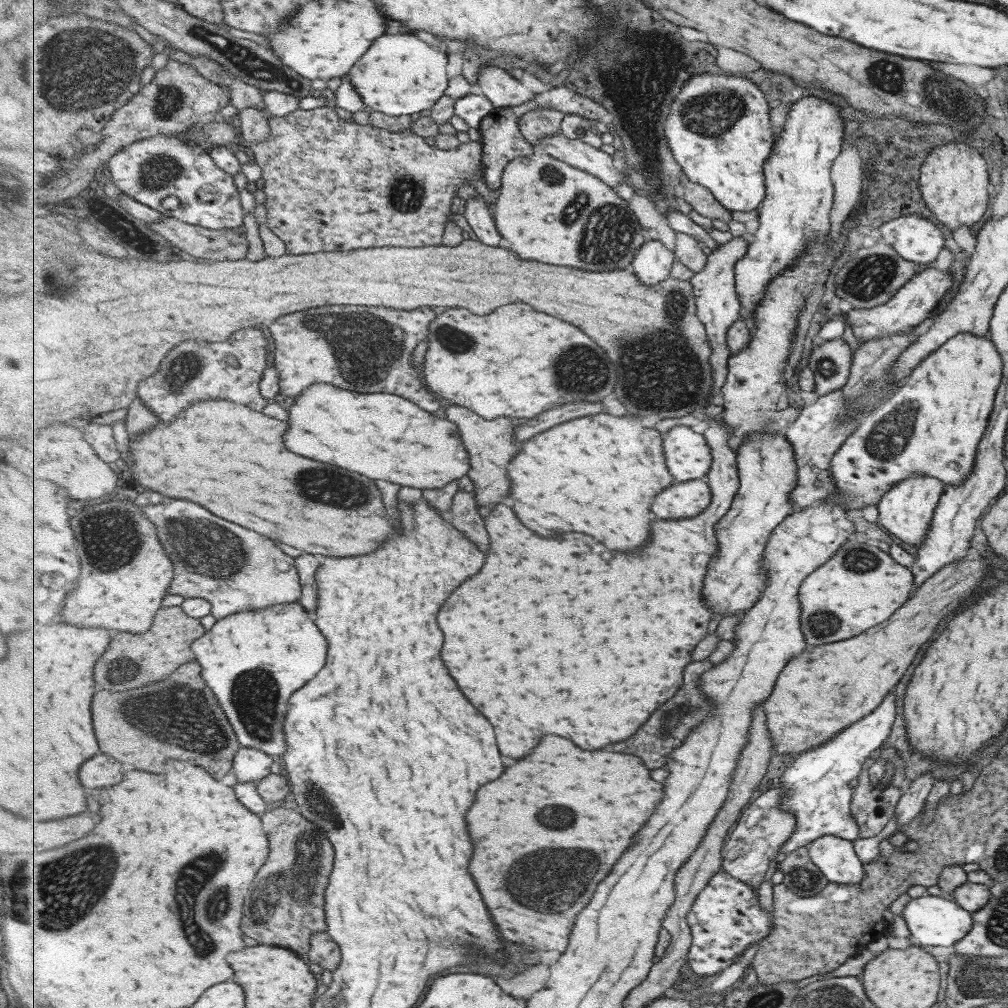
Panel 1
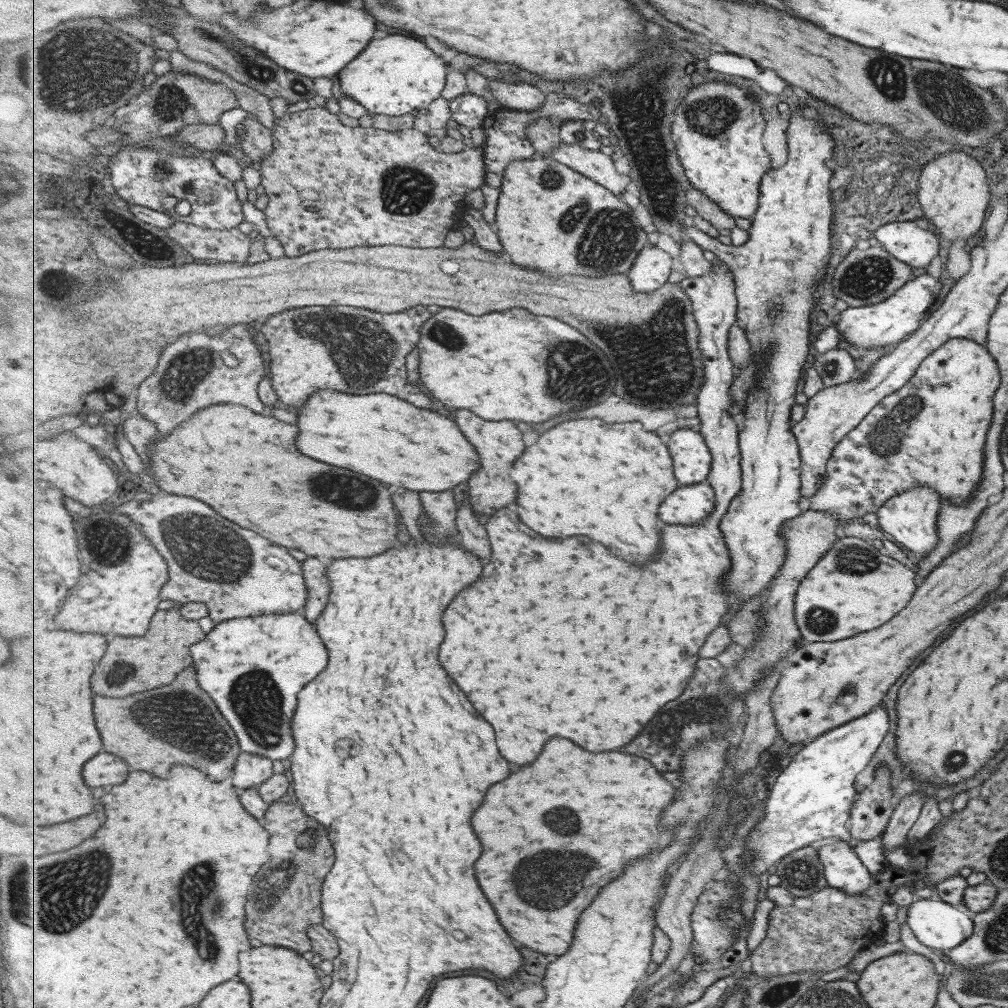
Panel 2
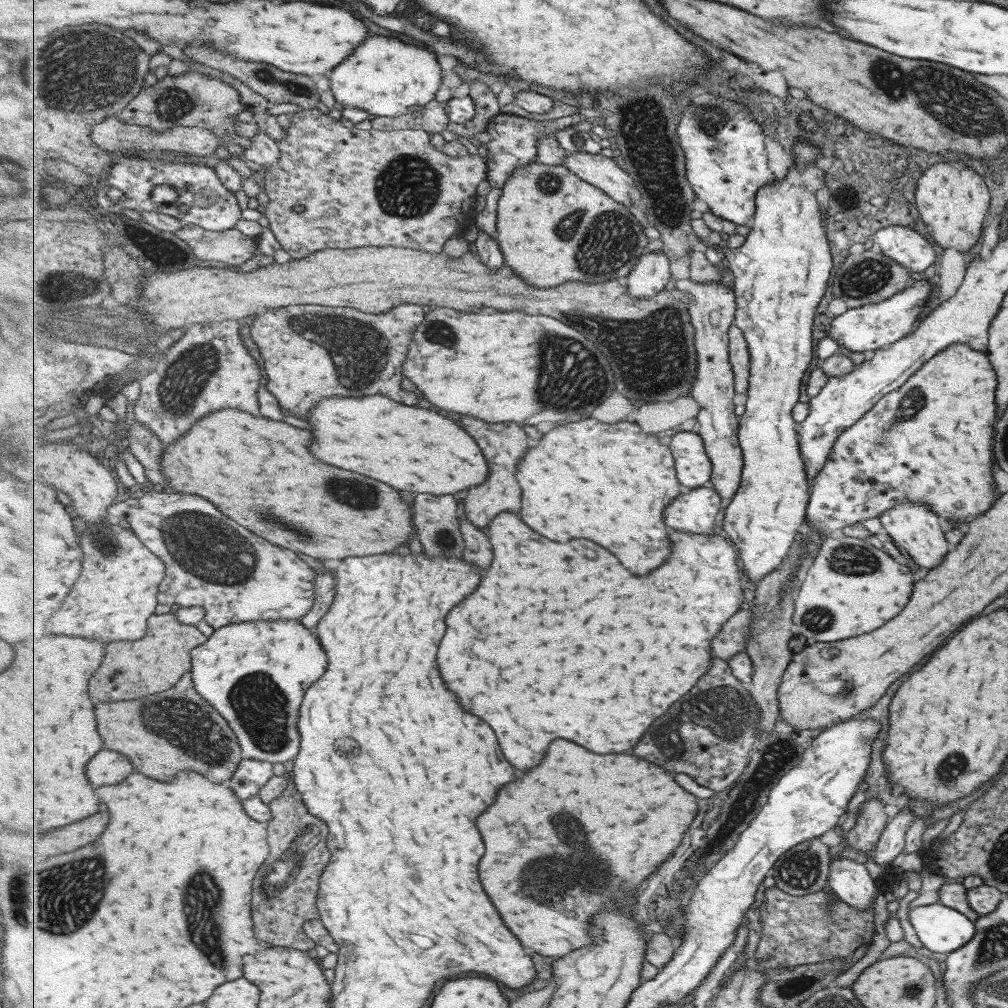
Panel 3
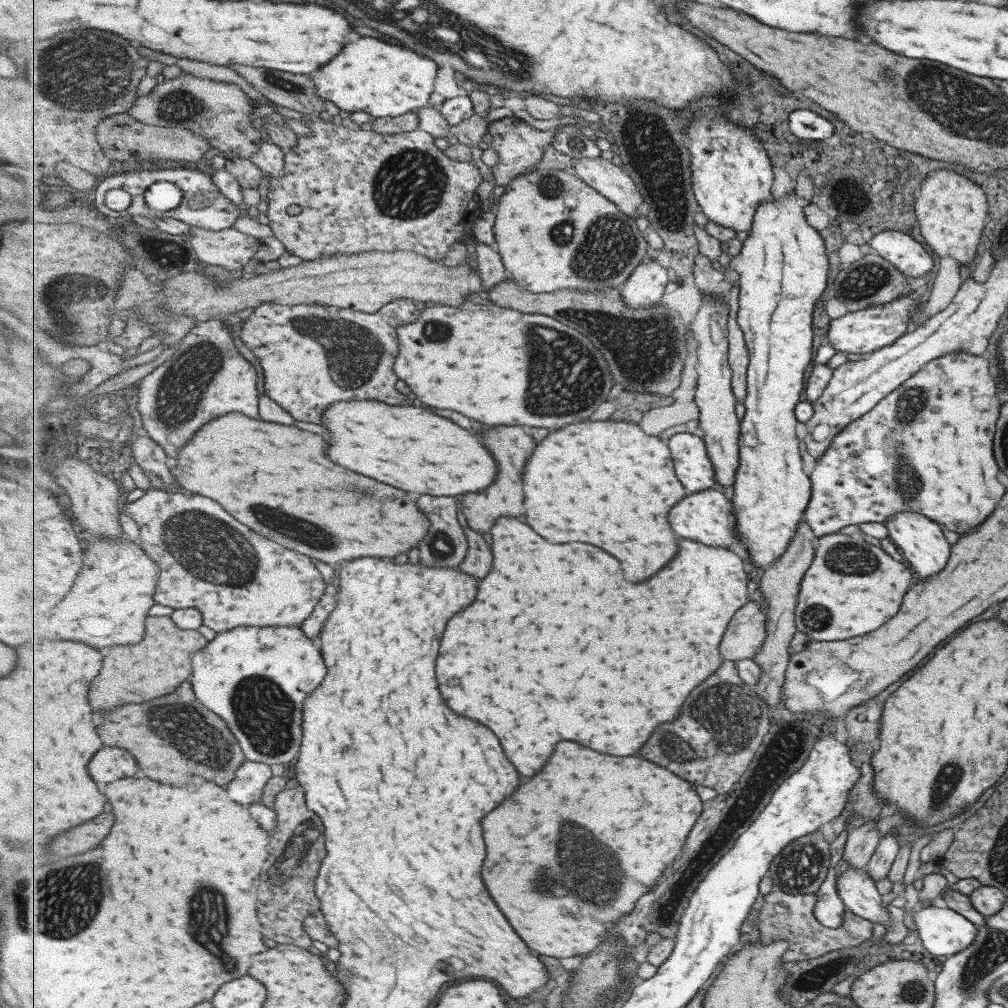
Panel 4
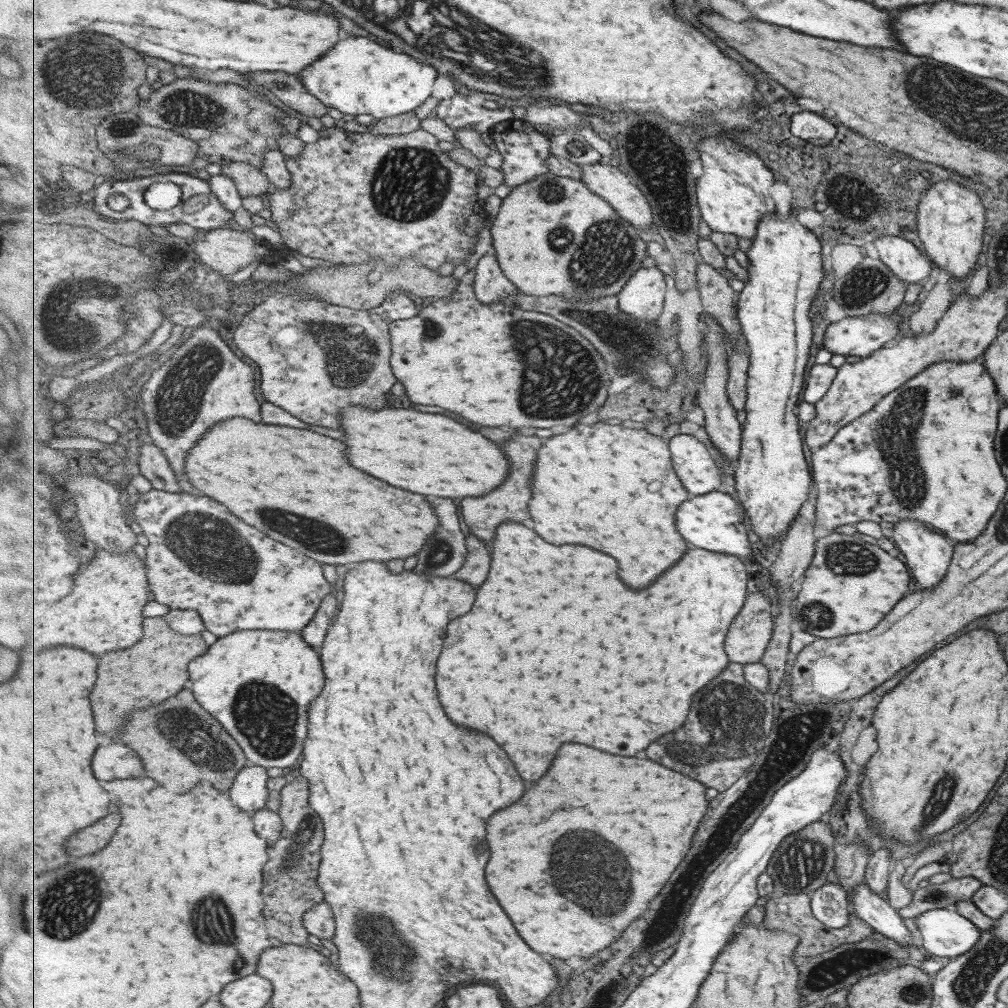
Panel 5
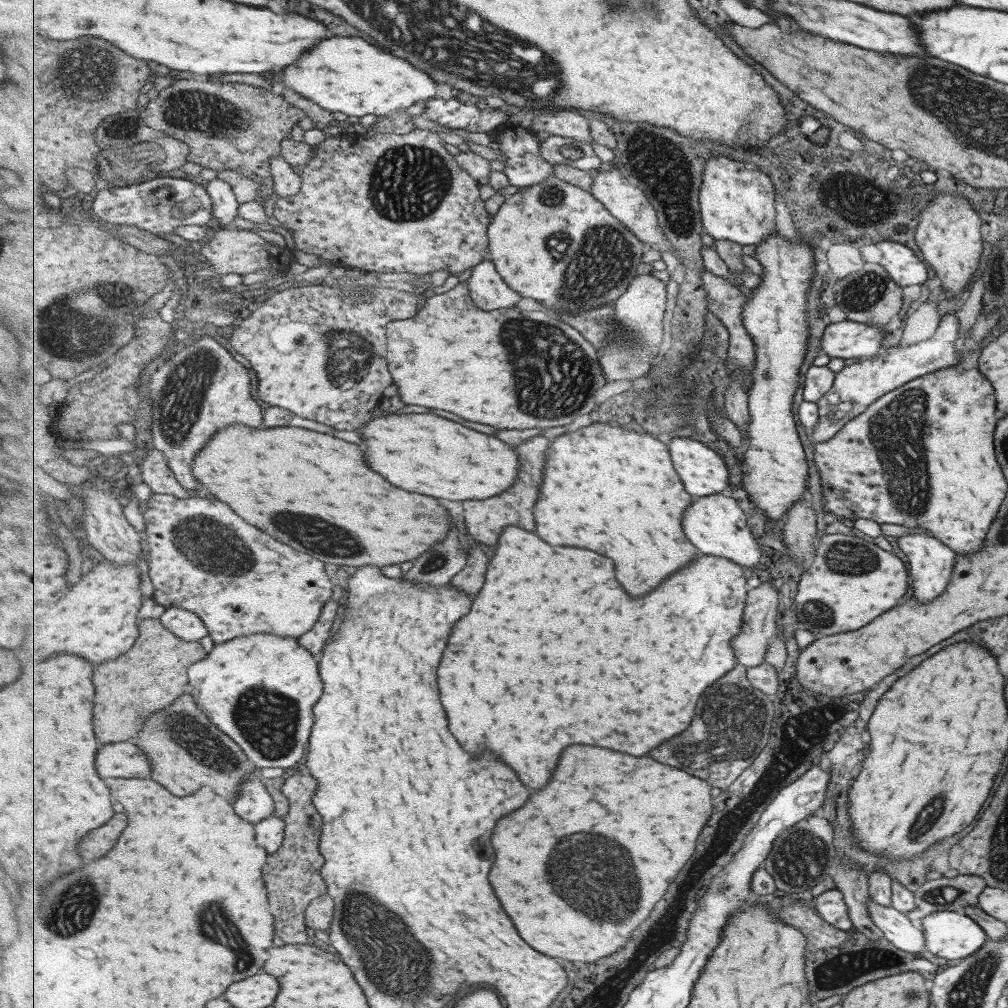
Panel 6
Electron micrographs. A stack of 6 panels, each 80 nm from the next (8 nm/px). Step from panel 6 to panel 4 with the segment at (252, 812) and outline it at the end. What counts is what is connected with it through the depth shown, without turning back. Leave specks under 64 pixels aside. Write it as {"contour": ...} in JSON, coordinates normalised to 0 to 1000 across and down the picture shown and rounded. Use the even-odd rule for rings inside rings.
{"contour":[[[244,754],[236,762],[233,774],[227,778],[227,786],[231,794],[247,802],[260,796],[262,782],[269,771],[271,771],[269,759]]]}

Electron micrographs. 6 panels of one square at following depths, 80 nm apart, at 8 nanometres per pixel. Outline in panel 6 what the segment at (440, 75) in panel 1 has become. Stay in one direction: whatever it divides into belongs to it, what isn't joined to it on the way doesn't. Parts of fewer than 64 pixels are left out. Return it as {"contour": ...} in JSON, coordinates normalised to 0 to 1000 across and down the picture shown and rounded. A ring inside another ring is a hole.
{"contour":[[[326,38],[309,56],[301,56],[293,67],[275,71],[269,79],[273,89],[294,89],[328,111],[356,116],[372,113],[386,115],[386,111],[402,109],[418,99],[432,95],[433,79],[408,62],[384,54],[360,38]],[[277,75],[277,81],[275,81]]]}

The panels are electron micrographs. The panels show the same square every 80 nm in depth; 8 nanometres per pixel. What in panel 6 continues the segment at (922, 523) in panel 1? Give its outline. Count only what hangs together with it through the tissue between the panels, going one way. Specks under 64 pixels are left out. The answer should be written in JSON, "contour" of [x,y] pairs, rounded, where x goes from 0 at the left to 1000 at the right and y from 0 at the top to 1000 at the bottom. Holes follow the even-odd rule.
{"contour":[[[896,530],[889,534],[889,539],[900,554],[902,565],[899,566],[904,575],[904,585],[906,585],[904,595],[908,595],[912,599],[924,597],[939,581],[947,556],[946,548],[938,540],[936,540],[936,537],[930,536],[922,530]]]}

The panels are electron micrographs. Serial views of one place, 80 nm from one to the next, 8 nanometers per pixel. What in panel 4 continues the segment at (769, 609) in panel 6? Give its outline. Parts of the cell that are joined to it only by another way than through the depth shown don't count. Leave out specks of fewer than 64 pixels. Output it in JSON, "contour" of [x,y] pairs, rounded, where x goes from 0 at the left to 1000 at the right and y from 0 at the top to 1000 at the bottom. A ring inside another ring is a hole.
{"contour":[[[743,595],[735,605],[729,608],[728,614],[721,622],[715,638],[715,649],[718,655],[747,654],[753,648],[761,633],[760,607]]]}

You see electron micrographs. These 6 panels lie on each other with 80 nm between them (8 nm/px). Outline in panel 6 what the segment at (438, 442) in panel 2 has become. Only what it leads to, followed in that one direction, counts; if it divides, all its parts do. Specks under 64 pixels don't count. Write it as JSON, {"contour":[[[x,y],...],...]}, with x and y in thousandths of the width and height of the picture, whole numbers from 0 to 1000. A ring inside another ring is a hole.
{"contour":[[[386,411],[374,413],[358,425],[362,435],[360,446],[366,462],[382,472],[388,480],[404,484],[406,488],[420,488],[432,494],[445,496],[481,496],[507,484],[515,470],[515,450],[509,442],[497,438],[491,433],[483,433],[455,419],[432,413],[432,411]]]}

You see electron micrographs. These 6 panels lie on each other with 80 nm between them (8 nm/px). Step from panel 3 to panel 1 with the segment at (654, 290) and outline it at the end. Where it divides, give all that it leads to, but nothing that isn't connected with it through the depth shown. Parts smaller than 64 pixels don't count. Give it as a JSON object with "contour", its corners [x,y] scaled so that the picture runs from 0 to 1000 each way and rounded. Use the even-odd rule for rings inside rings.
{"contour":[[[646,237],[634,247],[626,266],[637,281],[648,284],[662,278],[671,257],[670,249],[664,248],[658,240]]]}

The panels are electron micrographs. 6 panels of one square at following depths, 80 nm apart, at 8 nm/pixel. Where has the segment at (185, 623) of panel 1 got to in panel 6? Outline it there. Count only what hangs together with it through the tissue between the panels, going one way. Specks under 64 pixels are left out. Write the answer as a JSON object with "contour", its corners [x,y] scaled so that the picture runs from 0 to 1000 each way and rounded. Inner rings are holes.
{"contour":[[[144,614],[138,623],[142,625],[138,639],[134,639],[126,651],[102,657],[94,665],[94,724],[102,738],[126,736],[136,730],[148,708],[166,702],[184,688],[184,683],[188,679],[188,661],[206,650],[200,636],[177,632],[160,614]]]}

